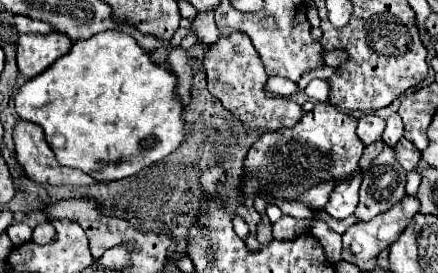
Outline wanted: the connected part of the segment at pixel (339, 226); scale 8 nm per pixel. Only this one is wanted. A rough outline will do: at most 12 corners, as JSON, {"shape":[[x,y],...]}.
{"shape":[[318,211],[336,233],[344,233],[356,219],[352,215],[346,219],[330,219],[324,211]]}

